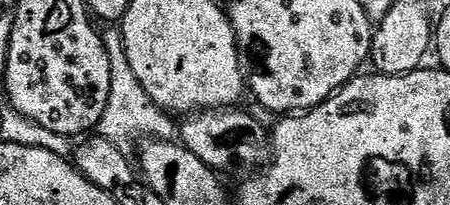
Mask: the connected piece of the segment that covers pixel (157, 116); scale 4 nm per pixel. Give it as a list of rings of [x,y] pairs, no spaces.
[[[111,26],[103,36],[103,44],[109,54],[109,74],[111,75],[111,89],[109,90],[109,102],[105,106],[105,114],[101,114],[98,135],[108,139],[109,142],[120,146],[128,146],[134,140],[138,142],[152,140],[175,140],[177,136],[177,124],[168,113],[145,94],[145,86],[137,79],[133,66],[129,62],[129,54],[125,50],[123,33],[118,27]]]

